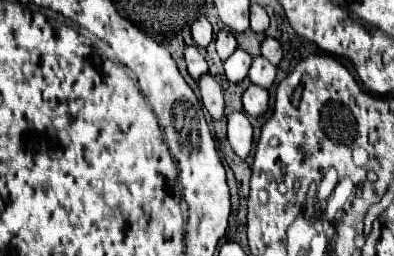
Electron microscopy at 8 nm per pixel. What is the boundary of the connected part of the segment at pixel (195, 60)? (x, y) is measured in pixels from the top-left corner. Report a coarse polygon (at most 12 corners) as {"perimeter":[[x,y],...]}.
{"perimeter":[[197,46],[185,50],[187,70],[195,82],[209,72]]}

